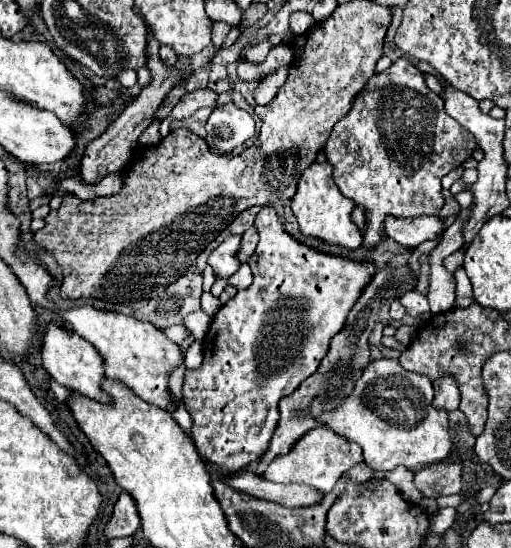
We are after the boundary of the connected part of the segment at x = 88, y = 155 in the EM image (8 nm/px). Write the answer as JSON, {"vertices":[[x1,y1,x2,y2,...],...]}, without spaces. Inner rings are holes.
{"vertices":[[147,26,147,36,149,36,149,38,147,38,145,56,147,56,147,68,149,68,149,72,151,72,151,82,141,90,141,94,139,94,131,104,127,104,127,106,123,108,121,116,119,116,115,122,111,122,111,124,107,126,107,130,105,130,99,138,95,138,95,140,91,140,91,142,87,144,85,154,83,154,83,160,81,160,81,168,79,168,85,182,99,182,99,180,103,180,103,178,109,176,109,174,119,172,119,170,129,162,131,150,137,146,137,138,141,136,141,132,143,132,143,130,151,124,151,120,155,118,155,112,157,112,159,104,167,98,167,94,169,94,171,88,175,88,177,84,181,84,181,80,187,78,185,72,175,70,173,66,165,66,165,64,161,62,161,58,159,58,159,42,151,36,151,28,149,28,149,26]]}

